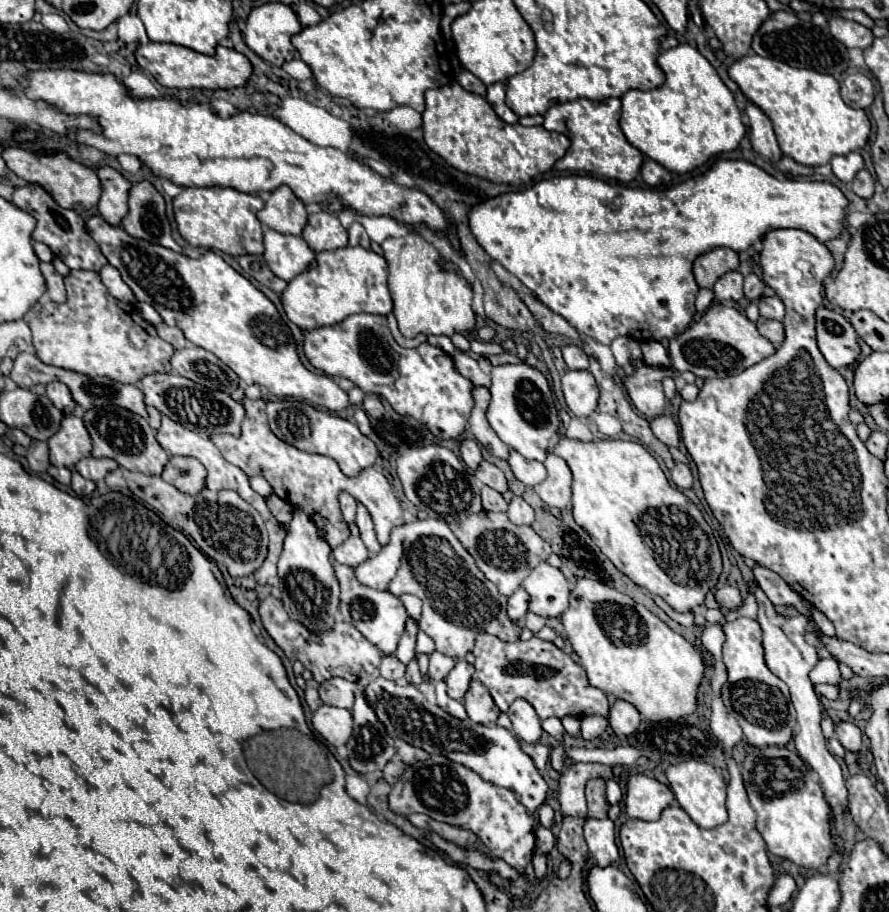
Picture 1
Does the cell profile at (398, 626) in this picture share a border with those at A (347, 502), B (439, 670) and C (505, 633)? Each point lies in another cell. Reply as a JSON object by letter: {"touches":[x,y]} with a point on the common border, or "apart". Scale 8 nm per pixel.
{"A":"apart","B":"apart","C":{"touches":[372,587]}}

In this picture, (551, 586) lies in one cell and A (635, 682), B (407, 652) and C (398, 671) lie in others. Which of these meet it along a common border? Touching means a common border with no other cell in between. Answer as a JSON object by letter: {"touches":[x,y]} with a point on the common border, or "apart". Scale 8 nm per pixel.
{"A":{"touches":[569,602]},"B":"apart","C":"apart"}

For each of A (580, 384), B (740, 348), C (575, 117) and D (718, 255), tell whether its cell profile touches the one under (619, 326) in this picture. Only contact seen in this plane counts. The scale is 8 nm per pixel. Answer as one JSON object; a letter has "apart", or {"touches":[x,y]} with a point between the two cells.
{"A":"apart","B":{"touches":[682,332]},"C":{"touches":[601,178]},"D":{"touches":[705,252]}}

